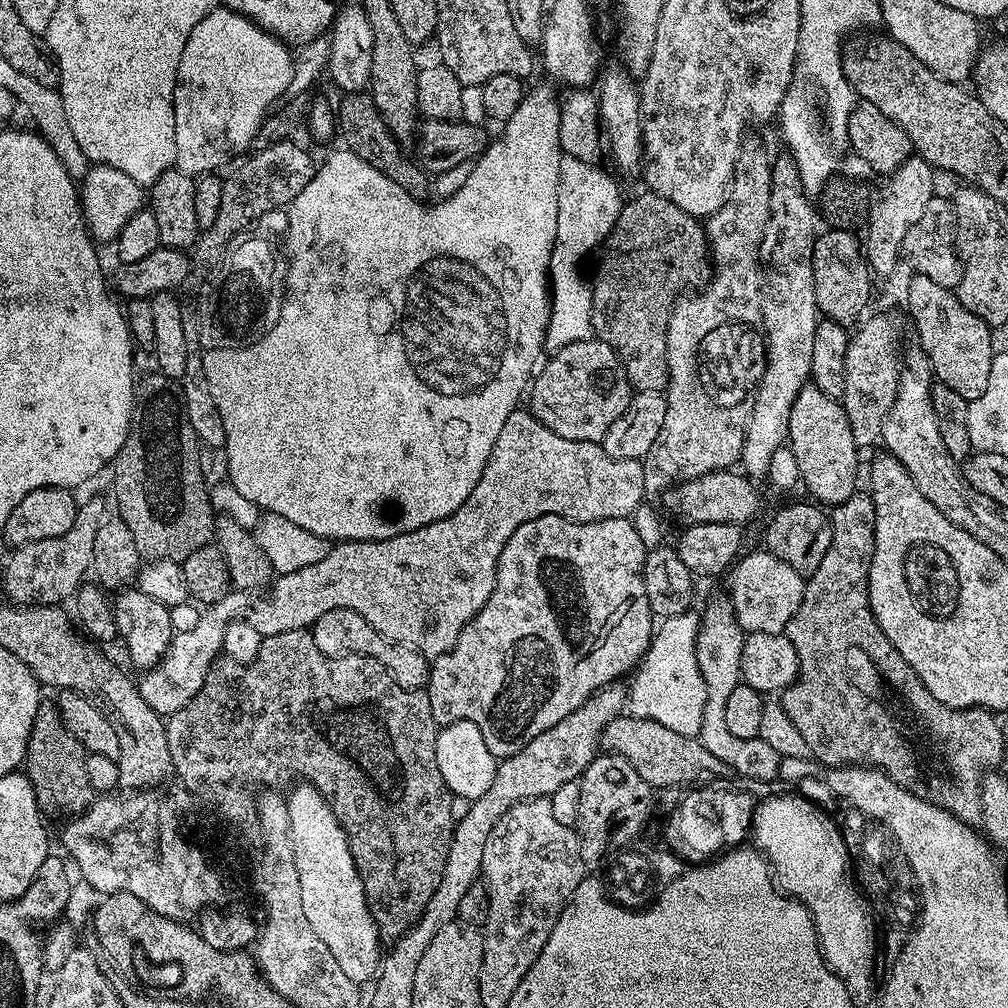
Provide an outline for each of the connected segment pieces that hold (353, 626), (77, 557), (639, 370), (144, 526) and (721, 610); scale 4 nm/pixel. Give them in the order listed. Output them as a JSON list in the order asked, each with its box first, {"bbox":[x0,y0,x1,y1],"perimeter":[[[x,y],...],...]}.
[{"bbox":[310,610,429,690],"perimeter":[[[326,610],[322,618],[315,620],[310,631],[314,638],[314,646],[318,646],[322,654],[374,658],[382,662],[382,666],[386,666],[386,670],[394,678],[394,682],[398,682],[398,686],[409,690],[423,689],[428,683],[429,657],[422,655],[418,649],[411,648],[409,644],[394,644],[387,640],[382,634],[378,634],[378,630],[374,630],[374,626],[370,626],[370,622],[366,622],[366,618],[362,618],[362,614],[354,610]]]},{"bbox":[4,496,106,606],"perimeter":[[[96,496],[79,505],[74,526],[58,538],[42,538],[42,542],[17,544],[11,549],[4,564],[4,592],[16,606],[60,606],[75,597],[81,584],[85,583],[92,567],[94,541],[98,526],[106,519],[104,500]]]},{"bbox":[590,190,710,392],"perimeter":[[[647,190],[641,192],[641,196],[621,207],[618,222],[599,253],[596,277],[590,280],[592,330],[595,339],[606,342],[618,354],[636,392],[664,392],[668,386],[668,319],[681,294],[707,285],[710,249],[705,225],[697,217],[686,214],[682,206],[674,206],[674,202],[670,202],[670,198],[662,198],[662,194]]]},{"bbox":[110,370,217,562],"perimeter":[[[159,370],[153,371],[153,376],[144,376],[141,380],[139,377],[132,398],[132,421],[130,422],[130,430],[126,434],[126,442],[122,442],[122,450],[118,450],[116,459],[110,465],[110,473],[112,472],[112,488],[116,491],[116,508],[120,511],[117,512],[119,519],[124,520],[126,526],[130,526],[130,534],[134,534],[134,542],[138,546],[141,557],[147,558],[148,560],[175,560],[182,562],[190,554],[194,554],[194,550],[213,543],[217,513],[212,507],[209,485],[202,478],[202,470],[200,469],[201,447],[200,441],[197,440],[194,434],[194,426],[190,426],[190,418],[184,409],[184,393],[181,385],[168,376],[163,376]]]},{"bbox":[696,599,782,781],"perimeter":[[[727,599],[712,600],[708,609],[700,616],[700,633],[696,639],[698,670],[702,670],[702,682],[706,682],[706,710],[702,714],[702,726],[698,739],[714,758],[726,762],[726,766],[743,779],[775,781],[780,775],[782,757],[770,742],[759,738],[747,740],[734,738],[726,726],[726,702],[730,694],[742,682],[740,679],[740,659],[744,645],[745,631],[736,622],[736,612]]]}]

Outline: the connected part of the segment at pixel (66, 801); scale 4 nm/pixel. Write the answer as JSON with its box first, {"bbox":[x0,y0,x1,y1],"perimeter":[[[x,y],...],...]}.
{"bbox":[24,703,96,816],"perimeter":[[[41,703],[27,742],[24,772],[35,787],[36,801],[45,815],[63,811],[66,816],[77,816],[92,804],[96,793],[87,777],[87,756],[82,744],[66,730],[59,709],[53,703]]]}

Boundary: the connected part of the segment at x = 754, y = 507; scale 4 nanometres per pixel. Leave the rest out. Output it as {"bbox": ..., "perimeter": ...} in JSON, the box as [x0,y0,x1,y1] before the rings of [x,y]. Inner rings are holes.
{"bbox":[662,470,760,526],"perimeter":[[[736,470],[711,472],[693,480],[681,480],[675,488],[663,493],[662,500],[668,507],[669,514],[684,520],[685,525],[726,522],[747,526],[760,512],[760,492],[752,485],[755,483],[747,475],[737,472]]]}

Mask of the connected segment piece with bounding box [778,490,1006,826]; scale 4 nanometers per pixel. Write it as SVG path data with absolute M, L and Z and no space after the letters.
M858 490L853 496L846 498L846 502L837 504L831 509L830 519L832 522L830 550L826 550L822 562L818 562L818 570L814 570L812 575L807 577L802 602L794 614L794 618L790 618L786 629L786 634L790 638L790 642L794 642L794 650L798 654L800 672L796 676L795 682L779 693L778 702L786 710L786 714L790 714L790 722L794 722L798 734L802 734L813 761L821 760L828 768L845 766L879 768L894 782L898 782L898 786L914 793L918 798L928 800L930 803L938 805L939 808L946 809L950 814L958 817L963 824L979 825L982 814L980 781L984 779L989 770L995 769L992 767L1004 756L1006 737L1000 729L1000 720L992 717L995 715L986 708L951 708L938 702L938 698L934 698L934 694L930 694L930 690L926 690L922 678L918 678L918 674L914 674L914 670L906 662L906 658L902 658L902 654L898 654L898 650L894 650L890 638L886 638L886 634L882 634L882 630L870 610L870 598L868 597L868 571L870 562L874 558L874 502L871 495L867 491Z

